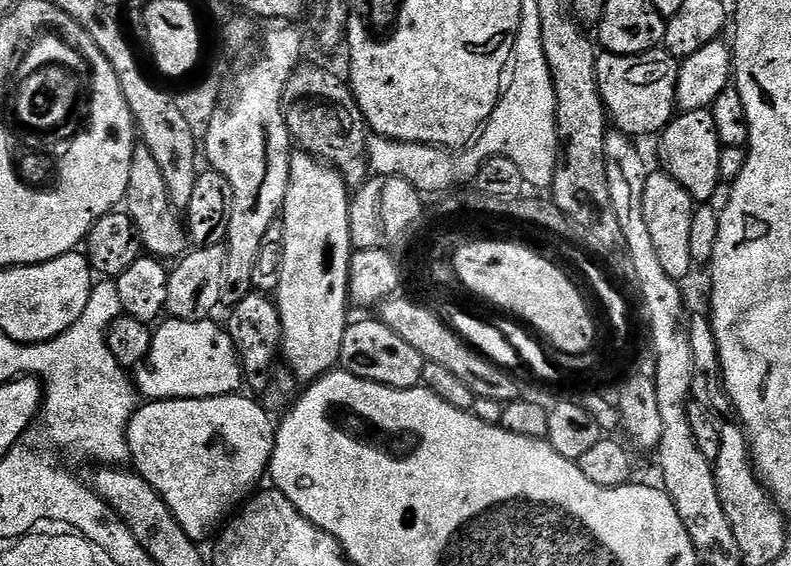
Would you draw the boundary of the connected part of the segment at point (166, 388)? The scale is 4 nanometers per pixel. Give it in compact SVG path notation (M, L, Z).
M168 318L153 331L150 354L147 360L135 369L134 383L139 395L149 401L205 400L211 396L231 396L239 393L240 379L245 379L245 376L232 337L221 325L219 328L212 318Z

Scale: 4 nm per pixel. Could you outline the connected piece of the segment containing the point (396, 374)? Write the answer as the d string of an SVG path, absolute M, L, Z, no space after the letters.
M378 318L349 323L342 338L339 367L358 378L387 388L421 387L425 363L424 356L418 354L418 350L414 350L414 346L410 346L402 334L394 334L394 330L390 330L390 326Z

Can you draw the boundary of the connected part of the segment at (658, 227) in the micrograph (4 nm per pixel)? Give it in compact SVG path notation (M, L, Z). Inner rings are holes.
M656 170L646 182L646 190L642 194L642 210L646 226L650 229L650 239L654 241L654 250L658 250L658 259L666 269L666 274L670 274L670 278L677 282L683 281L683 276L694 268L690 254L690 222L697 205L692 195L673 176L663 170Z

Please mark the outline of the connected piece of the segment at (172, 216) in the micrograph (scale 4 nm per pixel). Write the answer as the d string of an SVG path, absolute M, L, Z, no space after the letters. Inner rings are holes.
M143 142L137 143L134 158L130 162L130 186L124 195L124 204L128 217L134 222L136 233L140 235L143 251L161 261L176 262L189 251L190 232L180 221L181 213L170 198L170 190L166 190L166 178L162 178L162 170L150 154Z

